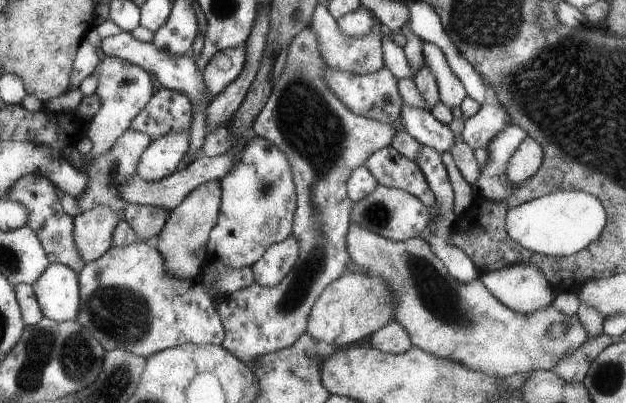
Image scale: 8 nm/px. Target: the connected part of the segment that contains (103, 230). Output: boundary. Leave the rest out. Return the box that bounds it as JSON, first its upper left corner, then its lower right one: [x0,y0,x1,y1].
[72,205,120,263]

